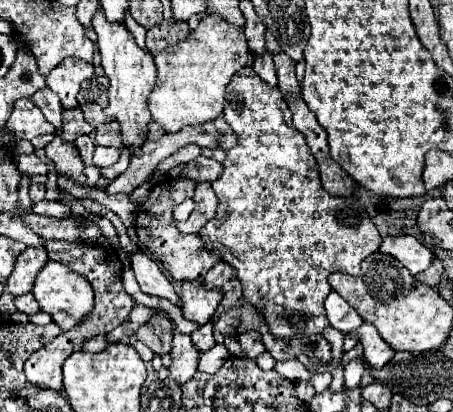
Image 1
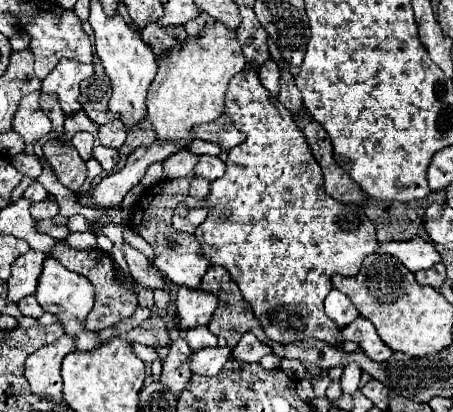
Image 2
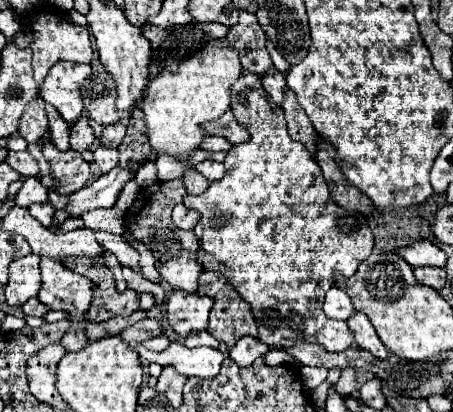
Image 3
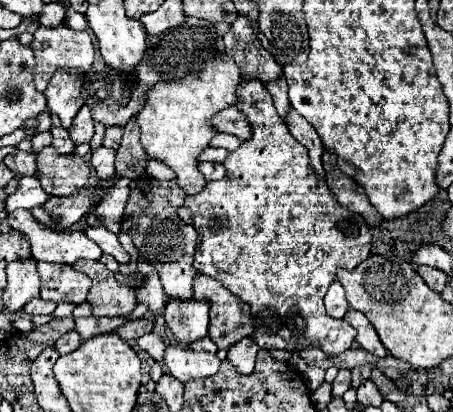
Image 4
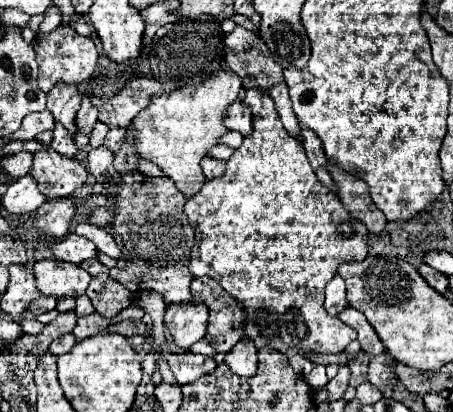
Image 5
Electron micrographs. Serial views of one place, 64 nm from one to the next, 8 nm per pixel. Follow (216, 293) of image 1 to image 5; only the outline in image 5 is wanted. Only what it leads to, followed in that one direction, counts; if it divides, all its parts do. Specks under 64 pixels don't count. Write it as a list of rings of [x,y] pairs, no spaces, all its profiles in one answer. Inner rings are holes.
[[[168,304],[164,314],[164,326],[170,330],[174,344],[180,350],[190,350],[190,346],[206,336],[208,308],[204,304]]]

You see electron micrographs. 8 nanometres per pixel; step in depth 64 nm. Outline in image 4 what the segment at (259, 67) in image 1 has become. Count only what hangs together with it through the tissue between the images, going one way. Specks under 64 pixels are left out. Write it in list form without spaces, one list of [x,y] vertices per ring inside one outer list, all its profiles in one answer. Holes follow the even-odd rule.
[[[280,76],[278,80],[272,80],[272,82],[264,84],[264,86],[266,86],[266,90],[270,92],[270,96],[272,96],[272,100],[274,100],[274,106],[276,106],[276,110],[278,110],[278,114],[284,118],[286,112],[288,112],[288,108],[290,108],[288,86],[286,86],[284,76]]]

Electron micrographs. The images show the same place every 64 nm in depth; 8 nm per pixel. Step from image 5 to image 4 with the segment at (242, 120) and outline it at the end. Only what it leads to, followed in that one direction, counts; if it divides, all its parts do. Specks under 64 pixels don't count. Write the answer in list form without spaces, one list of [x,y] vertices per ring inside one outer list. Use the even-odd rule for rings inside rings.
[[[230,106],[226,108],[224,112],[220,112],[220,116],[212,118],[212,128],[216,132],[226,132],[226,134],[234,134],[240,142],[248,140],[250,138],[250,128],[248,128],[248,122],[244,120],[244,116],[240,116],[238,108],[236,106]]]

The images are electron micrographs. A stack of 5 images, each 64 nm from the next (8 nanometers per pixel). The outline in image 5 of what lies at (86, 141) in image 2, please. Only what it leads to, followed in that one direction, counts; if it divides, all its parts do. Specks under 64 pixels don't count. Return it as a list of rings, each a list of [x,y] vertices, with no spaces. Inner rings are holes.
[[[84,98],[84,100],[82,100],[82,106],[80,106],[78,114],[76,114],[78,132],[82,132],[82,134],[92,132],[92,130],[94,130],[94,124],[98,122],[96,116],[98,116],[98,110],[88,102],[88,98]]]

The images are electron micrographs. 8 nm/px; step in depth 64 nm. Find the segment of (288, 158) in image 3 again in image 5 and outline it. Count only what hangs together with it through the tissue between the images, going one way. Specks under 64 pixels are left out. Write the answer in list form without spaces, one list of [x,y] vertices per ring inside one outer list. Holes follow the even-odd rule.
[[[250,88],[242,102],[252,110],[252,134],[234,150],[226,162],[224,176],[208,180],[202,190],[184,204],[184,212],[196,230],[190,272],[194,278],[214,278],[230,296],[244,304],[248,314],[244,334],[256,342],[256,348],[274,348],[288,358],[296,354],[306,358],[312,354],[340,354],[356,340],[356,330],[324,310],[324,288],[336,276],[344,260],[366,258],[368,230],[344,210],[336,194],[320,184],[308,164],[304,146],[292,140],[280,124],[272,98],[260,88]]]

